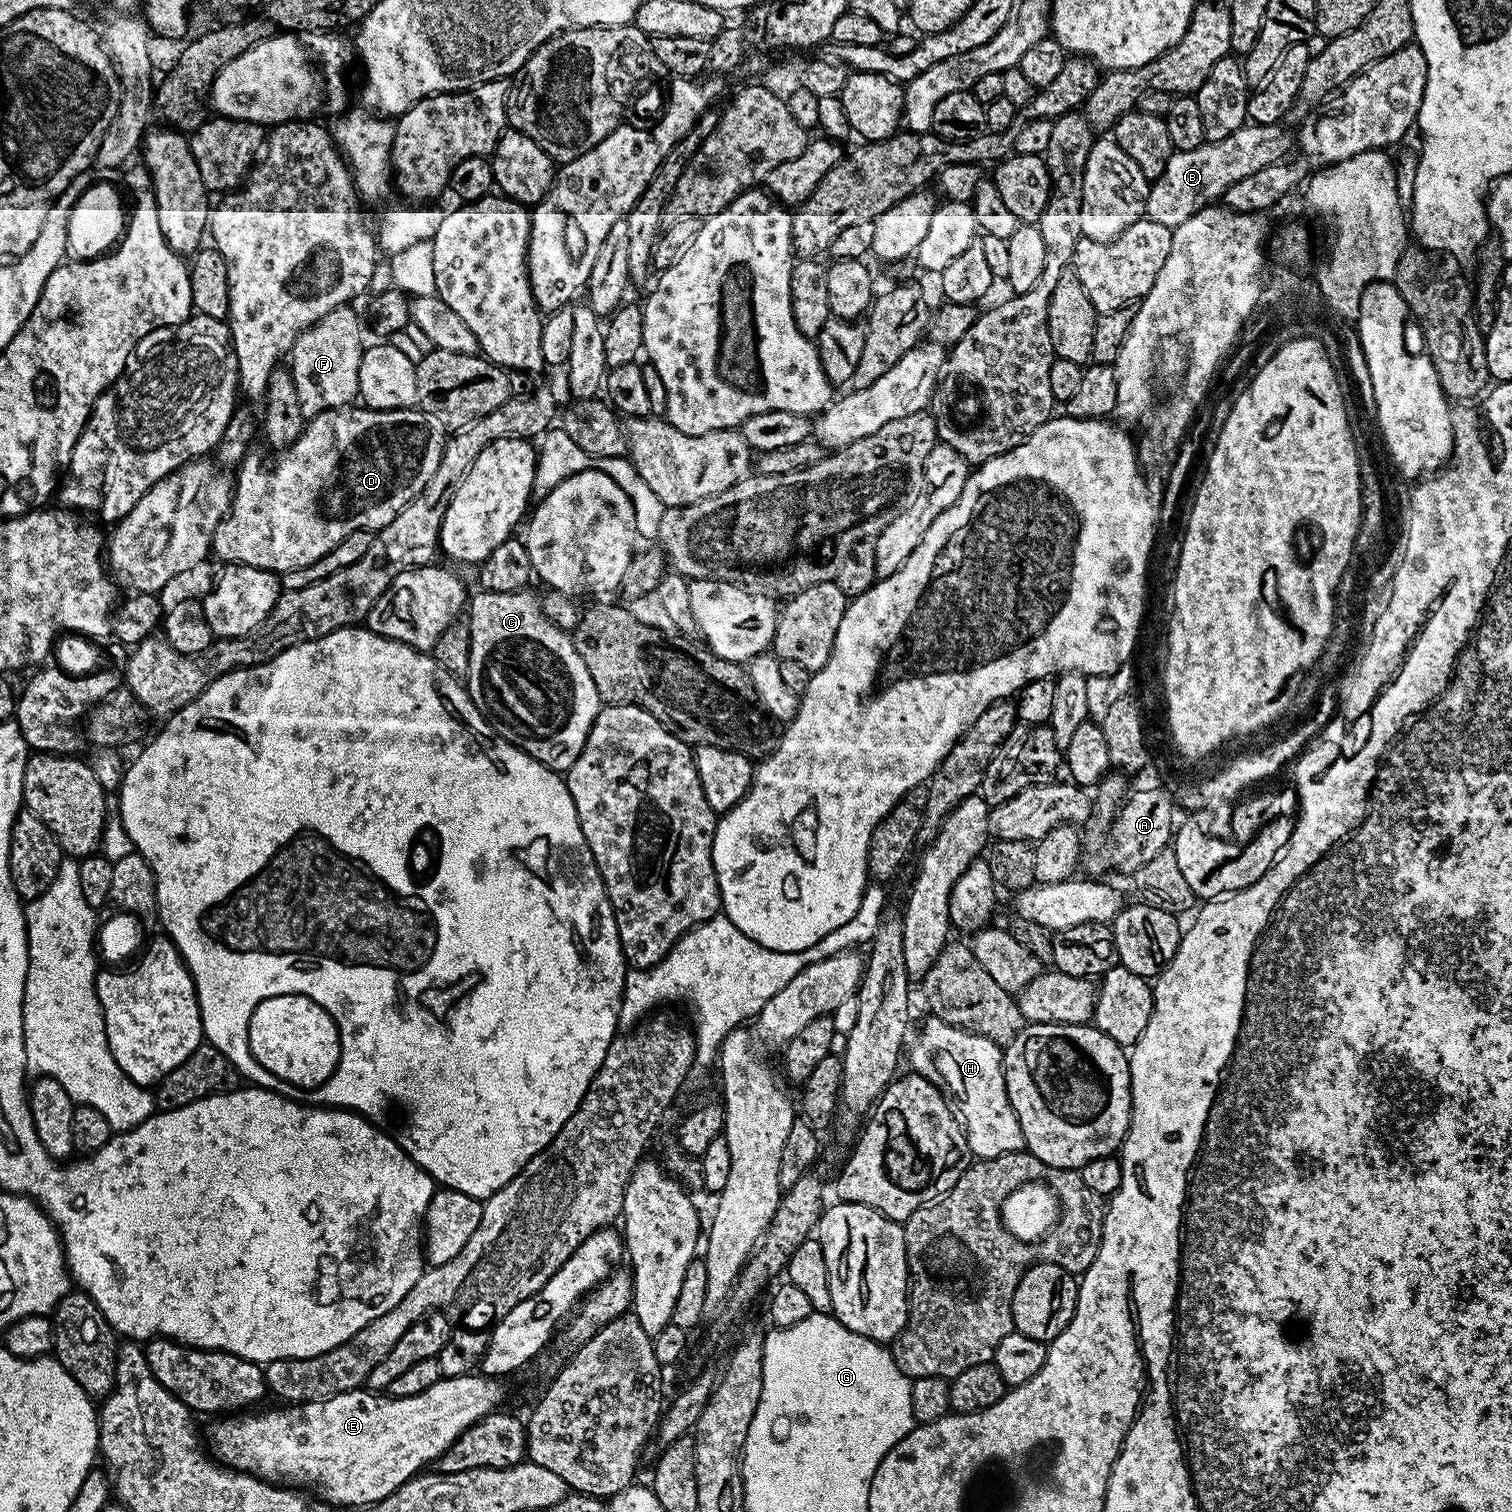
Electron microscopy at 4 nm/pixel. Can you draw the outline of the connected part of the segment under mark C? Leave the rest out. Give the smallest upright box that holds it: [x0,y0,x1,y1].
[466,590,602,774]

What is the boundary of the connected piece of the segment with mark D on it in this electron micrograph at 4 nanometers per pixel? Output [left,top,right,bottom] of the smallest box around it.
[210,406,445,574]

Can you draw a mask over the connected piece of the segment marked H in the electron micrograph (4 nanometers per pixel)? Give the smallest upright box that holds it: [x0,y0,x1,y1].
[906,1018,1024,1160]

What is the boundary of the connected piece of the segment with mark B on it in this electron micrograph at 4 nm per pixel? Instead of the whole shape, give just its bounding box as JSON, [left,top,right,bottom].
[1147,122,1292,229]

